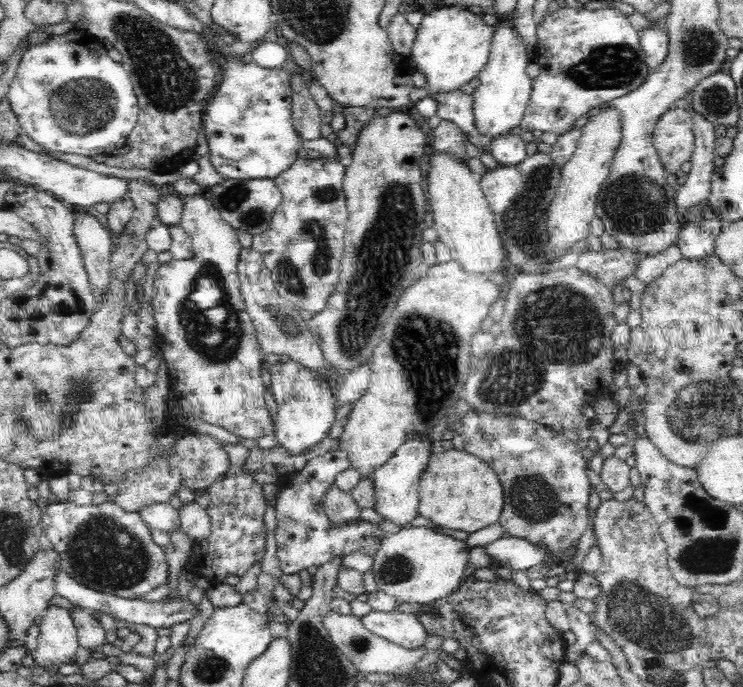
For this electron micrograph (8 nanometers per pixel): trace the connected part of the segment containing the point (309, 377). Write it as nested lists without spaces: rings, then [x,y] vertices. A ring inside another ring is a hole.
[[[294,358],[270,366],[271,389],[277,400],[277,411],[273,417],[275,437],[289,456],[300,456],[308,452],[328,436],[336,424],[336,392],[343,384],[347,370],[348,368],[336,367],[329,362],[320,368],[310,368]]]

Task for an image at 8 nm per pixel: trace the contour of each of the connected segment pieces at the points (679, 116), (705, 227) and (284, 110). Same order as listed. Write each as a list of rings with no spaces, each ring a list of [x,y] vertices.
[[[671,107],[659,117],[654,129],[654,146],[664,168],[679,173],[680,166],[691,160],[695,149],[695,134],[689,113]]]
[[[714,216],[710,219],[703,217],[697,222],[686,222],[679,234],[677,248],[686,259],[712,255],[716,250],[716,239],[723,233],[723,228],[723,222]]]
[[[226,60],[225,77],[201,114],[209,141],[210,163],[225,179],[275,181],[295,163],[303,138],[296,132],[291,116],[293,92],[285,67],[263,68],[258,64],[236,64]]]

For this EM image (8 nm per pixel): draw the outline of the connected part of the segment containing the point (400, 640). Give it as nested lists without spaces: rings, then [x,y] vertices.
[[[371,611],[361,619],[365,627],[380,638],[408,650],[416,650],[424,646],[428,638],[429,632],[421,621],[421,617],[414,613]]]

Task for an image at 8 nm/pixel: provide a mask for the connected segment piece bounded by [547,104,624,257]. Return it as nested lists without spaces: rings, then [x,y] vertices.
[[[604,104],[600,106],[600,112],[590,116],[580,129],[580,138],[576,142],[572,158],[565,162],[561,170],[561,179],[550,205],[548,232],[551,239],[547,246],[550,257],[570,253],[571,244],[588,237],[588,224],[595,219],[596,194],[608,178],[612,159],[622,142],[622,127],[624,127],[622,111],[618,107]]]

